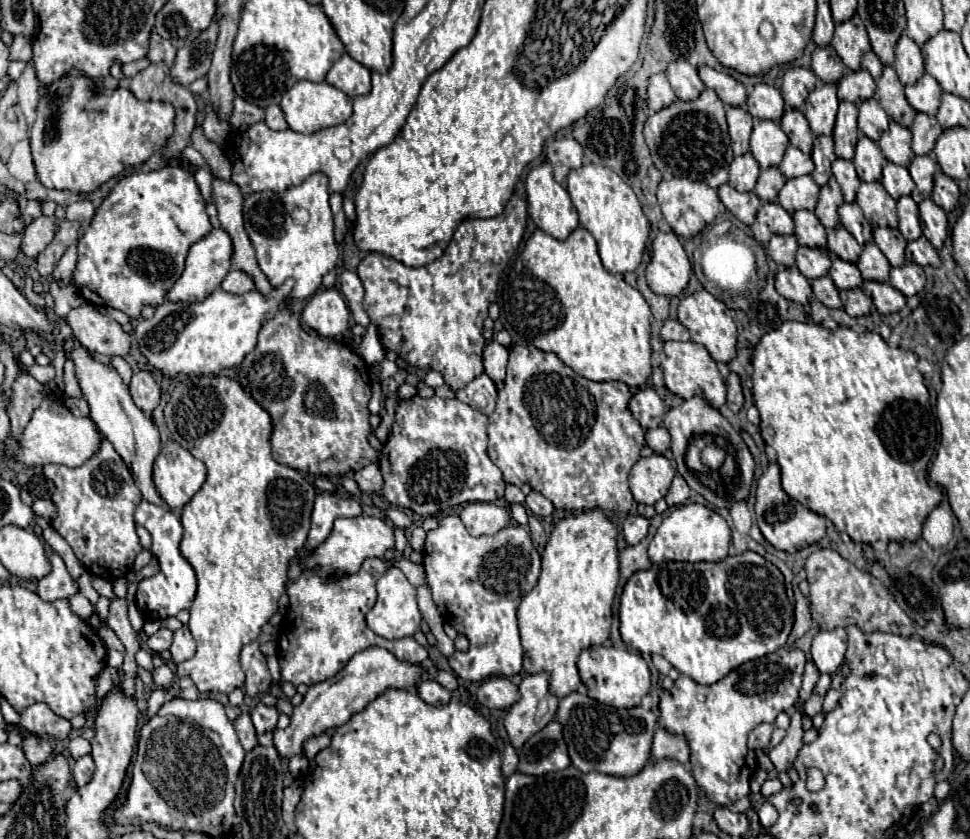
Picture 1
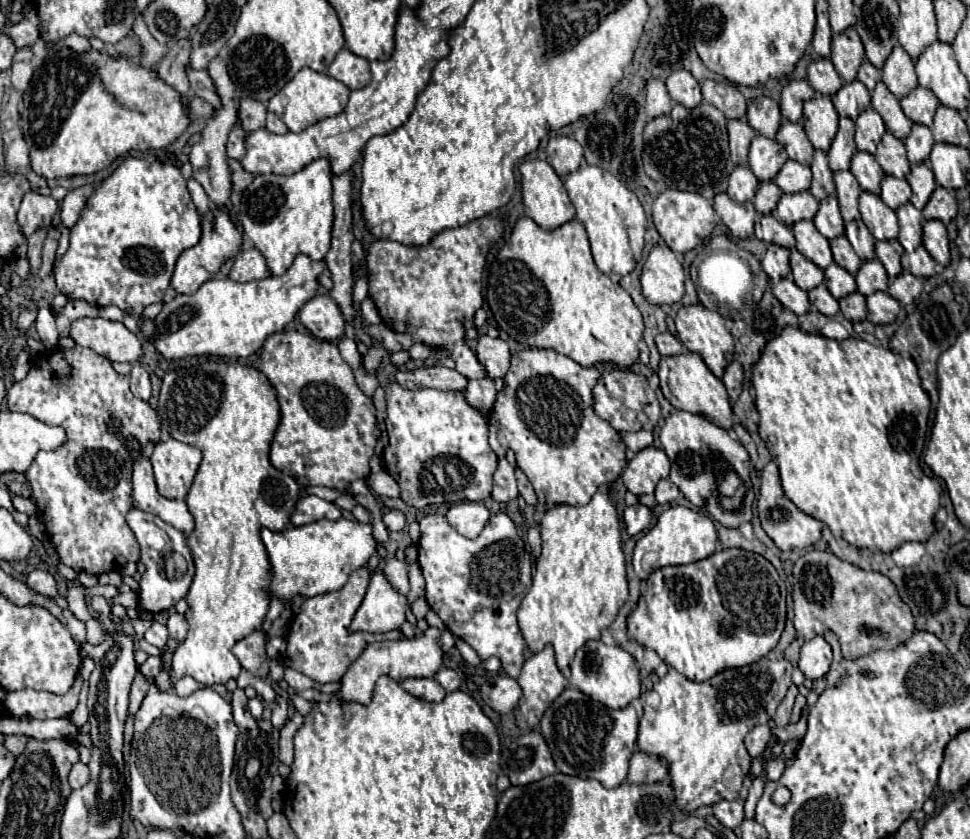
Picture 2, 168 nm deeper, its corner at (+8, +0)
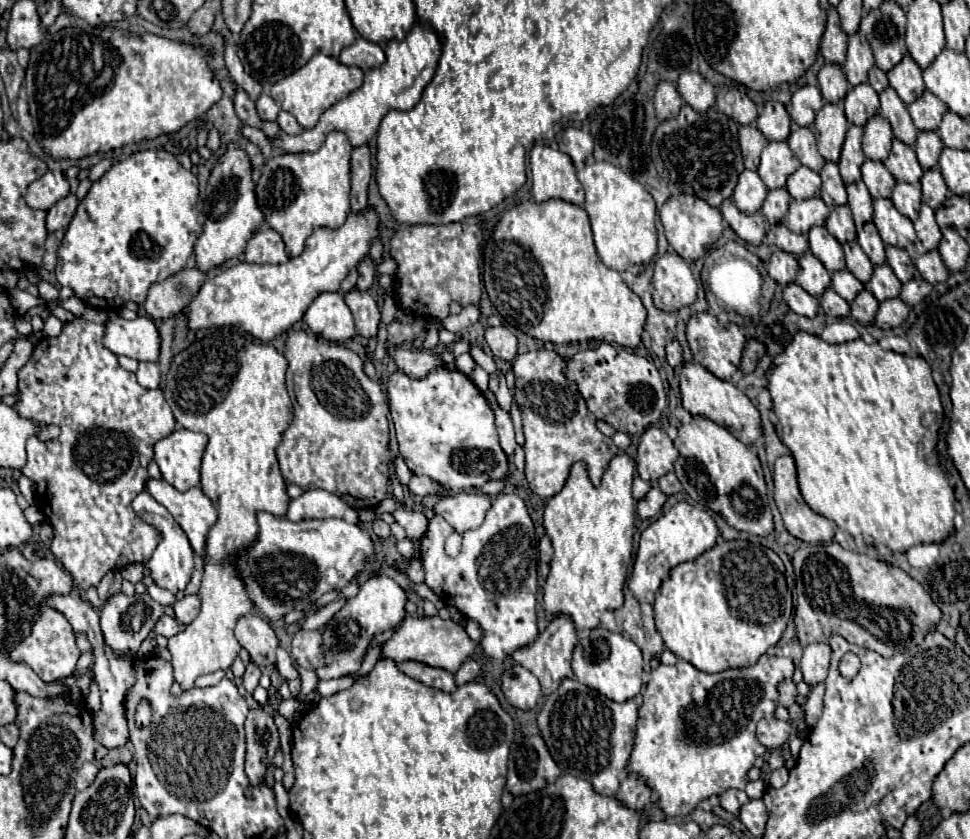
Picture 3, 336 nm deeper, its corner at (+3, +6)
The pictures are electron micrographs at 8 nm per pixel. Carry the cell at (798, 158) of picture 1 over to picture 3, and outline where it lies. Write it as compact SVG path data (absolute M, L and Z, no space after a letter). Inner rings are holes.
M799 166L789 178L787 178L787 192L793 198L811 198L817 196L821 190L821 178L817 172L813 172L807 166Z

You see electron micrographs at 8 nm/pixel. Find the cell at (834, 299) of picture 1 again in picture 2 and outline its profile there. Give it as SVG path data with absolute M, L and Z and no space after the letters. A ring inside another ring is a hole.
M818 286L814 290L808 292L810 296L810 304L824 316L836 316L840 312L840 306L838 306L838 300L828 292L826 286Z

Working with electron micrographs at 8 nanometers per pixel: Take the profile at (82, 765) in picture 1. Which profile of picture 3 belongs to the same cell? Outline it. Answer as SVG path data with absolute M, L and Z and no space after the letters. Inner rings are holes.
M85 762L79 770L77 770L77 790L85 790L97 776L99 772L99 766L95 762Z

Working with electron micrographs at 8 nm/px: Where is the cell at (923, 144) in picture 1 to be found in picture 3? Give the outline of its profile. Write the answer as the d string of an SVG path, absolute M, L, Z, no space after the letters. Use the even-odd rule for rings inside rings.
M931 130L919 132L915 142L915 152L923 170L929 170L937 164L937 156L941 154L941 150L943 150L943 142L937 136L937 132L931 132Z

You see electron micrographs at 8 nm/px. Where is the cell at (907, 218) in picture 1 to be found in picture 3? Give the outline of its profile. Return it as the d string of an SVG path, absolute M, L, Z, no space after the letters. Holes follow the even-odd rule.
M925 202L921 204L919 218L915 220L915 232L917 232L915 246L917 246L919 254L925 254L925 252L937 248L937 244L941 240L941 232L939 232L939 226L935 222L933 210Z

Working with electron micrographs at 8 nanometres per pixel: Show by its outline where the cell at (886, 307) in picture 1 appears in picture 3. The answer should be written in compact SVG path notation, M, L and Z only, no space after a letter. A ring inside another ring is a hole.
M889 298L889 300L883 300L879 304L879 310L877 310L877 316L875 316L875 326L883 328L883 330L891 330L891 328L897 328L909 314L909 306L899 300L899 298Z

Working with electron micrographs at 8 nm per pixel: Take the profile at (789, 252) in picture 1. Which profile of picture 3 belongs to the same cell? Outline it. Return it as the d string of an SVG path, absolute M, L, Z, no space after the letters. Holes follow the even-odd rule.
M775 250L773 256L771 256L771 260L769 260L767 272L781 286L785 286L789 282L795 282L797 272L799 272L797 256L793 256L789 252L783 252L783 250Z

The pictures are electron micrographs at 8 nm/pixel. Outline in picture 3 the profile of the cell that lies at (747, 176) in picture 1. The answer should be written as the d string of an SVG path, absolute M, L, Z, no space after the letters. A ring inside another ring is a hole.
M743 170L733 190L733 200L737 208L745 214L753 214L761 208L761 204L765 202L765 196L767 196L767 188L759 178L759 174L753 170Z

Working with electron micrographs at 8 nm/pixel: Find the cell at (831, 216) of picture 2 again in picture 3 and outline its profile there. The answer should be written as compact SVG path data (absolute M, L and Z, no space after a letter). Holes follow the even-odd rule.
M833 206L831 214L827 216L825 228L839 240L839 242L849 242L855 240L855 224L851 216L849 206Z

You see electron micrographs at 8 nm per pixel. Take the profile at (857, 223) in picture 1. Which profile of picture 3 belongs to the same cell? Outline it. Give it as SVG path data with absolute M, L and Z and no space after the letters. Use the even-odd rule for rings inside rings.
M865 224L863 228L857 228L857 242L873 264L885 264L885 246L873 224Z

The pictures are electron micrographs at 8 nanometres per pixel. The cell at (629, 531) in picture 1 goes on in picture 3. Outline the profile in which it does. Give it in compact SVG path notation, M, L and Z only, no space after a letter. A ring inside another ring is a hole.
M653 486L647 492L647 496L637 502L637 514L639 514L639 518L647 520L647 518L657 516L661 512L661 506L665 504L665 500L667 500L667 496L657 486Z

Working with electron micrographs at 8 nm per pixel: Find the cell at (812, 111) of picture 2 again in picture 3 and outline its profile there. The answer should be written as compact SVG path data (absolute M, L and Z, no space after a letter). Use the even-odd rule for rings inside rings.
M825 102L823 108L817 112L815 124L813 124L817 146L825 160L831 160L831 162L839 160L839 152L841 152L841 144L845 140L847 128L849 128L849 122L845 118L843 106Z

